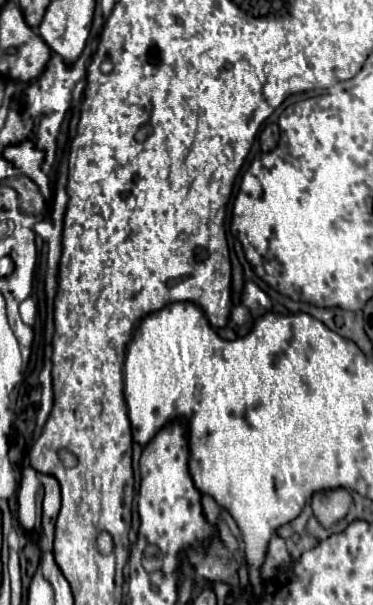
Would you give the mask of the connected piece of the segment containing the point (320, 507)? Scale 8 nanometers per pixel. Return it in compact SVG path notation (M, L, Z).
M343 488L317 492L317 494L313 494L313 500L311 500L313 514L321 522L323 528L329 528L335 522L343 520L345 514L347 514L349 504L351 504L351 496Z

